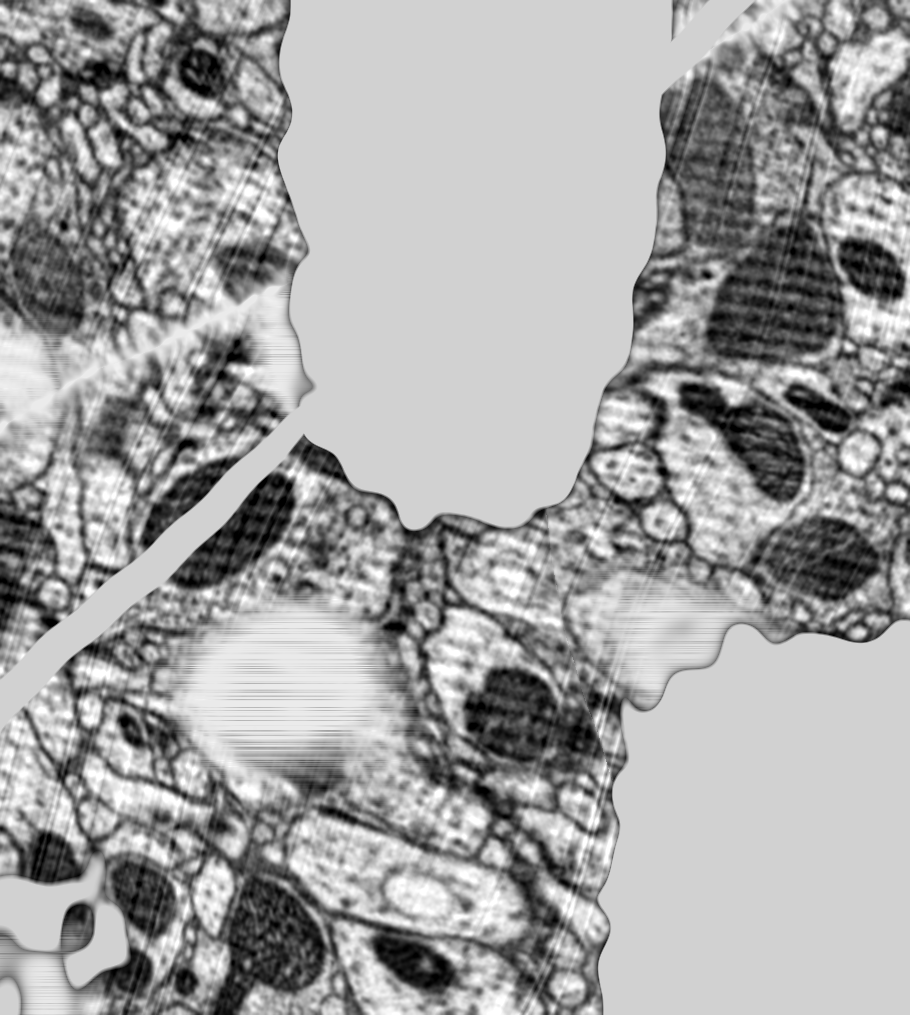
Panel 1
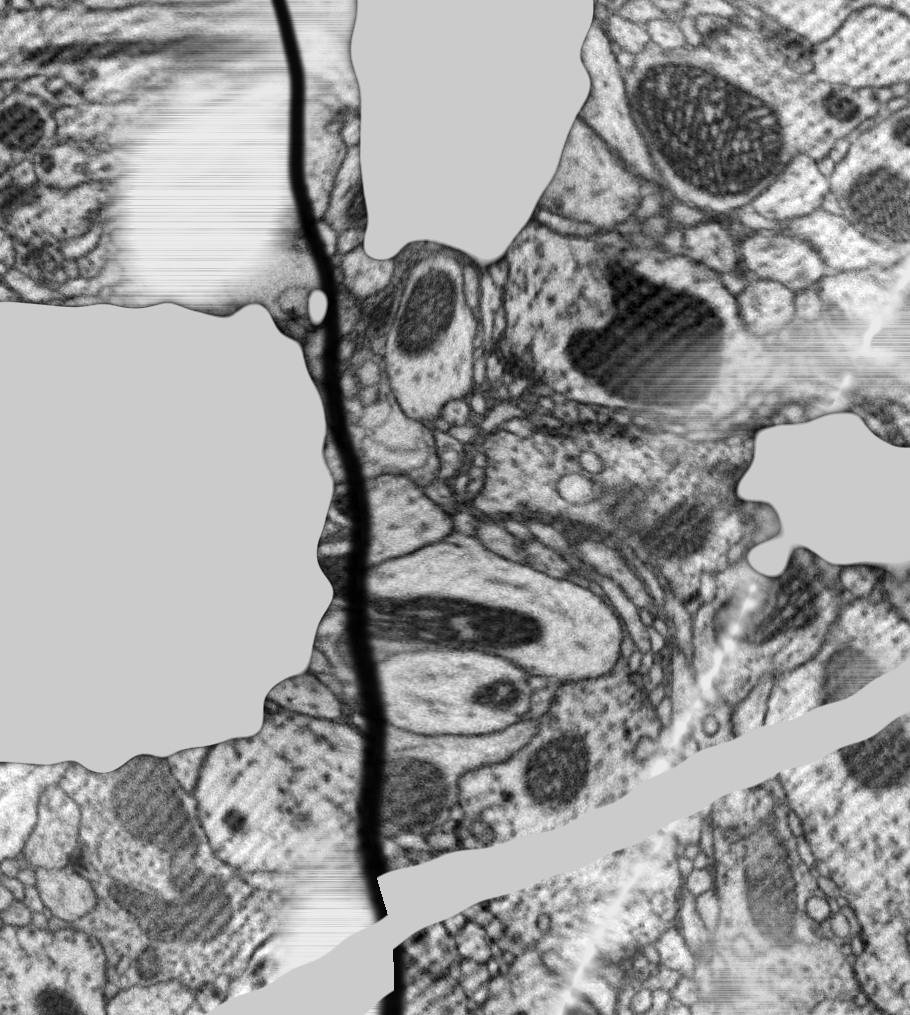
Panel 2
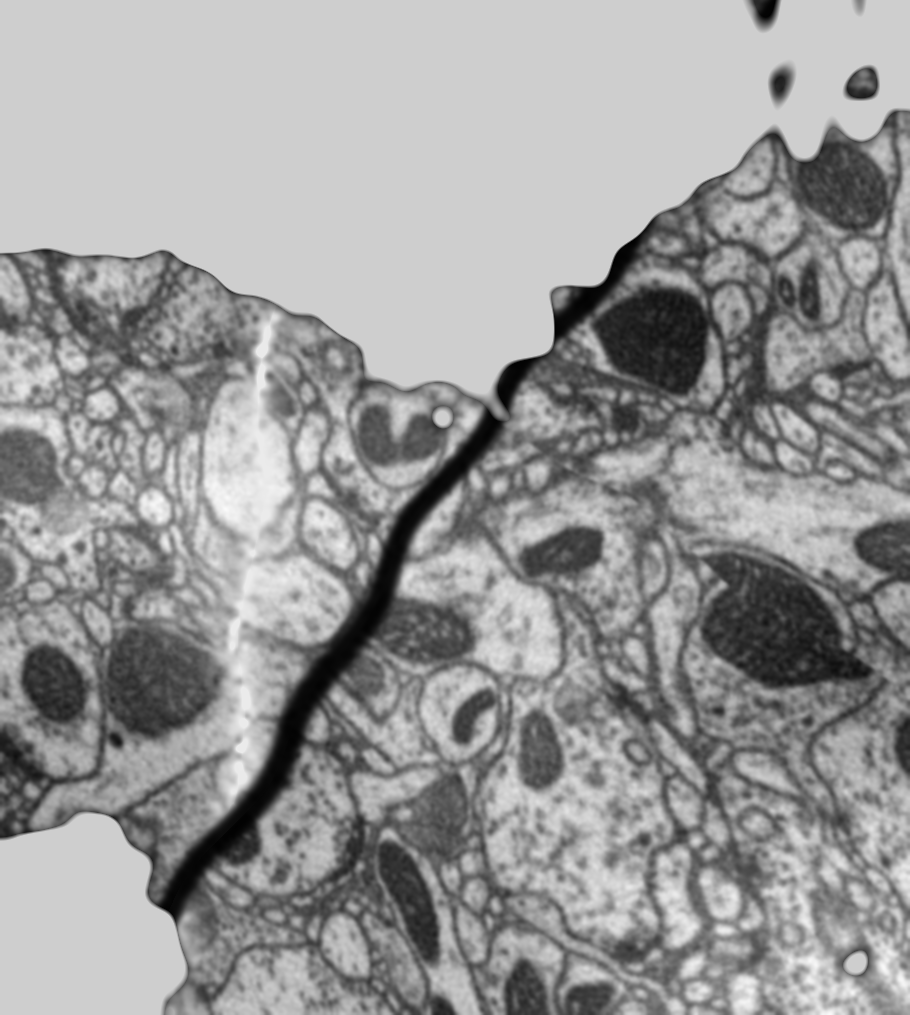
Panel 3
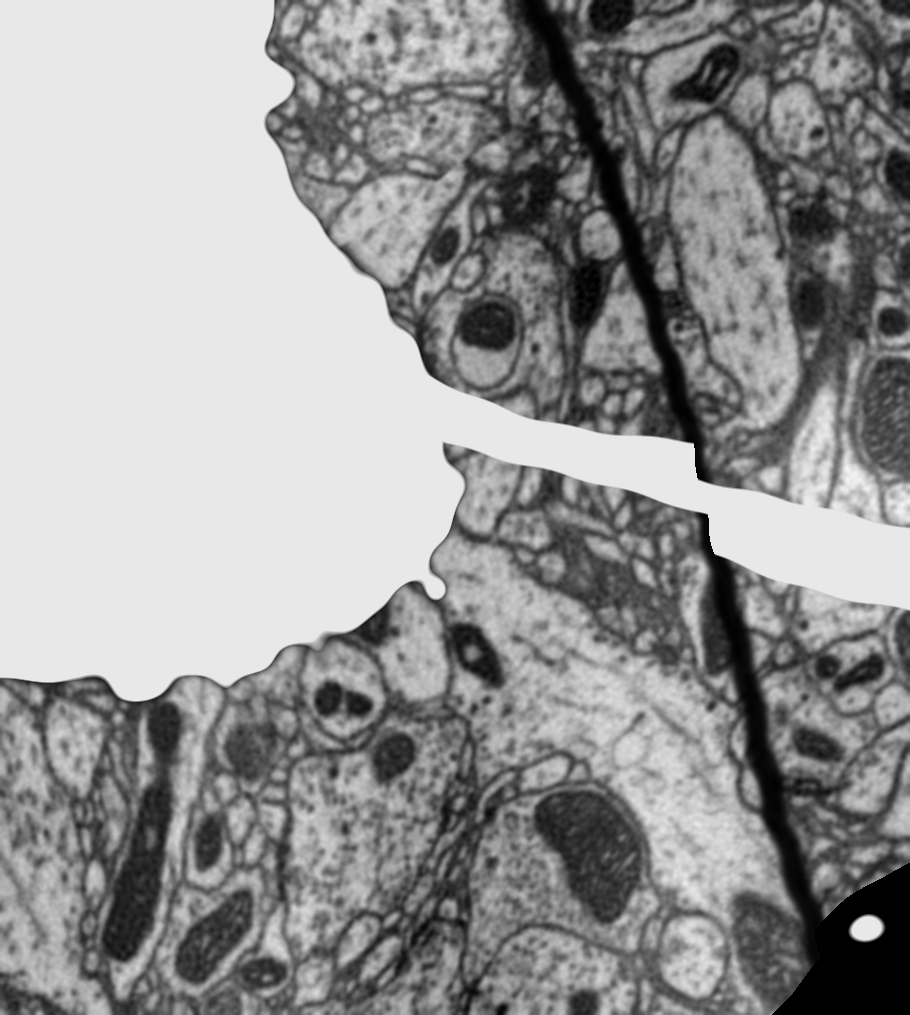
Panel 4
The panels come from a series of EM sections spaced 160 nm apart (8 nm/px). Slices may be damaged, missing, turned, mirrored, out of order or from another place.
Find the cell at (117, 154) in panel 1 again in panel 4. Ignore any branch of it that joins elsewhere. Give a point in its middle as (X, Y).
(361, 933)

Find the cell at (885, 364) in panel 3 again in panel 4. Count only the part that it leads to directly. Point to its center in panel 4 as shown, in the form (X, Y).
(865, 789)

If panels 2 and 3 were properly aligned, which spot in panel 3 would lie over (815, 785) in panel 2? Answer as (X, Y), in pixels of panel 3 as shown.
(851, 783)

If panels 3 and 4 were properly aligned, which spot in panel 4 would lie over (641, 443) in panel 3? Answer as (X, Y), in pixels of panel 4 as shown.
(640, 675)

